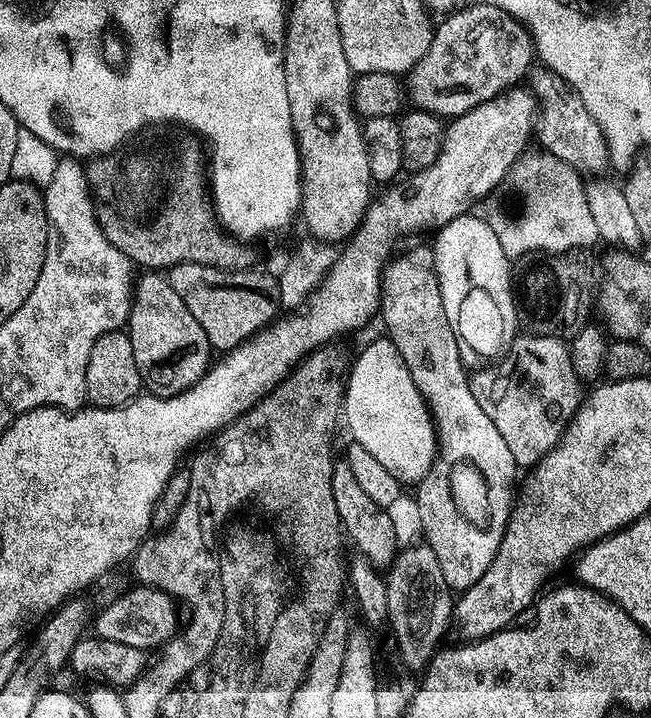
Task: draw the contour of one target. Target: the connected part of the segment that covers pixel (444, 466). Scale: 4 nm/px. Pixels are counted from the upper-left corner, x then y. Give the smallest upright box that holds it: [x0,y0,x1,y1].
[380,247,518,590]

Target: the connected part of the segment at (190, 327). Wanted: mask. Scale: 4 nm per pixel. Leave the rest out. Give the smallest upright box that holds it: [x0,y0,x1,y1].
[126,272,212,396]

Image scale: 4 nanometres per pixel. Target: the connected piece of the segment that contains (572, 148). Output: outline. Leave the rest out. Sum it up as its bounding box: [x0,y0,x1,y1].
[530,67,609,174]

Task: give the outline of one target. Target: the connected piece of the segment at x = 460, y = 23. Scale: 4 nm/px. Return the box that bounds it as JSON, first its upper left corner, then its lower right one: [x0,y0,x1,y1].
[406,3,534,118]

